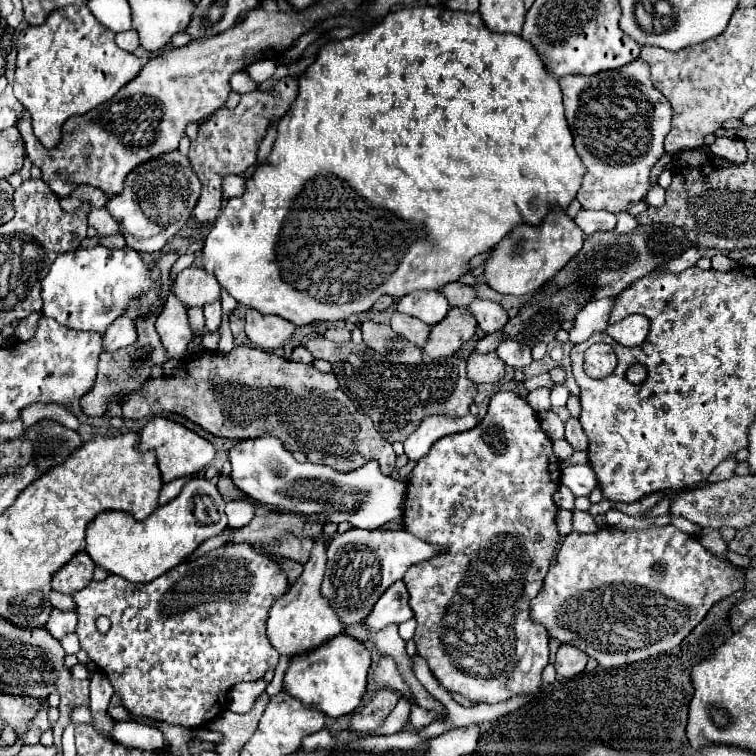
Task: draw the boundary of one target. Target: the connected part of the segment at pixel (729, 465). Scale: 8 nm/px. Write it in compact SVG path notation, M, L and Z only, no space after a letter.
M729 457L729 459L725 459L723 463L719 463L719 467L709 475L709 483L715 483L715 481L723 481L723 479L729 479L729 477L733 477L733 471L735 471L735 457Z

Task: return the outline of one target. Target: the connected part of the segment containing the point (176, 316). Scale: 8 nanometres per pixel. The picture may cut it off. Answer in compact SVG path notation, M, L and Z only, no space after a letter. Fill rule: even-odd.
M169 277L169 295L163 313L157 317L157 333L161 337L163 347L169 353L169 359L183 357L183 353L189 349L189 343L193 341L191 329L187 323L187 309L179 299L173 295L173 277Z

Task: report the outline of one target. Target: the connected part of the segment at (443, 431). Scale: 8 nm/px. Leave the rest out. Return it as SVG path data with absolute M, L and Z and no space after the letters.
M465 415L465 417L425 417L419 425L419 429L415 433L411 433L405 441L405 455L411 461L419 461L429 449L431 445L451 433L457 431L469 431L479 423L477 417L473 415Z

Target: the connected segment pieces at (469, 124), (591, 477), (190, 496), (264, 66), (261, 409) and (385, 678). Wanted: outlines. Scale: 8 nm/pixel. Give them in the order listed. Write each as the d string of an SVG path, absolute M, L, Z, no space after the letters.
M413 7L413 9L401 9L401 11L391 11L379 25L375 25L373 29L367 29L359 35L353 35L349 39L343 39L343 41L333 41L333 43L327 43L319 55L317 55L317 61L299 77L299 95L297 99L293 101L289 113L279 121L277 125L277 139L273 143L273 149L267 157L265 163L261 163L253 177L245 183L245 193L241 197L233 197L225 203L225 207L221 209L221 215L217 217L217 221L213 223L207 239L205 239L205 247L203 247L203 267L207 273L213 273L219 281L221 287L227 289L227 293L241 305L247 305L249 309L257 309L259 313L269 313L269 315L277 315L277 317L283 317L287 321L291 321L293 325L297 327L303 327L303 325L309 325L313 321L345 321L347 317L351 315L357 315L357 313L365 313L371 309L371 305L381 297L381 295L389 295L393 299L401 299L405 297L407 293L411 291L417 291L417 289L443 289L445 285L453 283L453 281L459 281L461 275L469 273L471 267L469 267L469 261L479 255L479 253L485 253L485 251L491 251L515 225L519 223L527 223L527 225L541 225L543 219L555 211L555 209L561 209L565 211L569 207L569 203L575 199L577 191L579 191L579 185L581 185L581 179L585 175L585 165L581 163L575 147L573 147L573 135L567 127L567 121L565 121L565 109L563 109L563 103L561 103L561 89L559 89L559 83L553 75L547 73L543 61L537 57L537 51L525 41L521 39L521 35L509 35L509 33L493 33L489 31L485 25L483 25L483 19L479 13L463 13L463 11L447 11L447 9L441 9L441 7Z
M573 465L573 467L563 467L561 469L561 483L567 485L575 497L589 497L591 491L597 487L595 473L591 467L585 465Z
M193 477L181 493L163 507L157 507L147 519L135 521L129 513L105 511L87 527L85 553L97 567L119 575L131 583L151 583L175 565L183 563L205 539L211 539L227 529L225 501L213 481Z
M275 61L255 63L255 65L251 65L247 71L249 71L249 75L251 75L257 83L263 83L263 81L267 81L267 79L273 77L273 73L275 73Z
M235 347L225 357L211 351L201 351L197 359L187 361L187 365L183 363L175 377L149 379L139 393L127 399L125 417L143 419L157 413L177 413L217 437L253 439L263 435L275 435L289 451L301 451L311 463L323 463L341 473L355 471L367 461L377 461L385 475L391 475L395 471L397 455L391 443L383 441L383 437L375 433L373 421L347 399L333 373L321 373L313 365L285 361L281 355L271 351Z
M383 657L379 661L379 665L375 667L375 679L377 679L379 687L391 687L391 689L395 689L399 693L405 693L405 699L409 703L415 703L415 697L411 695L405 681L401 679L401 675L397 671L397 663L395 663L393 657Z

